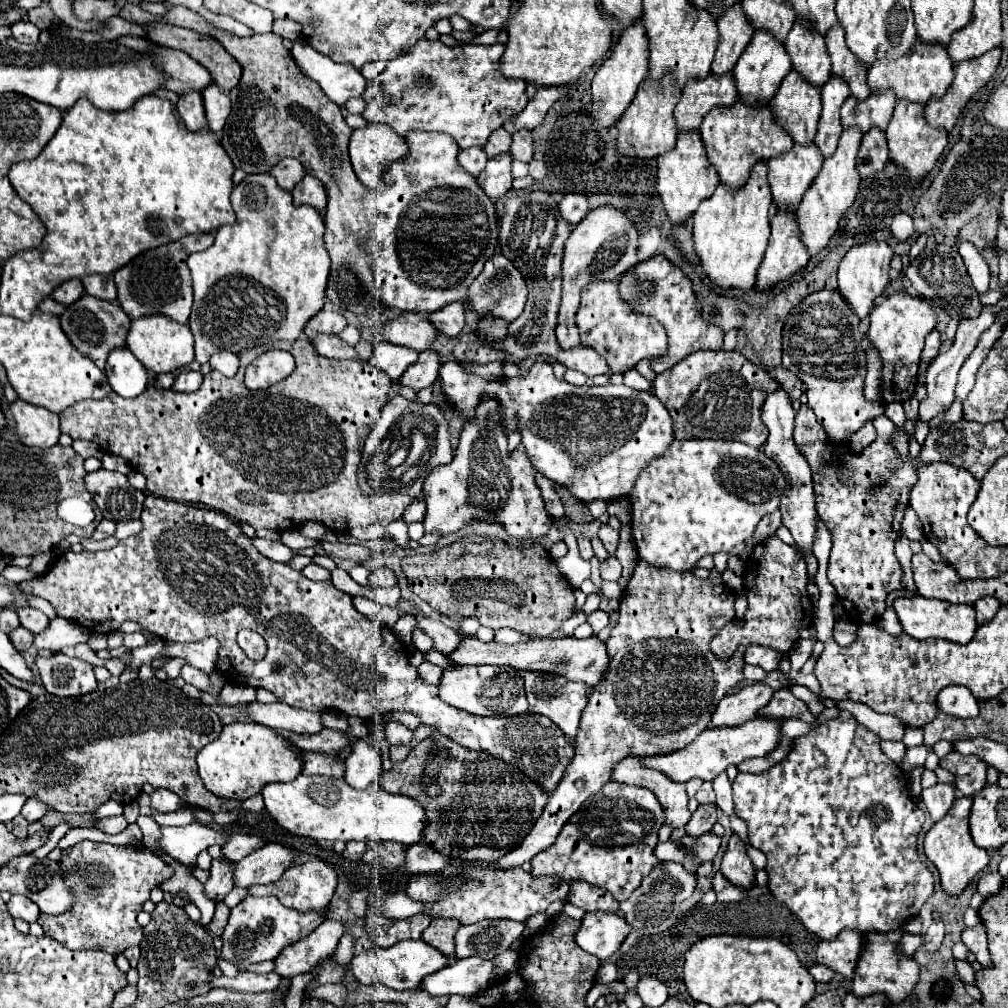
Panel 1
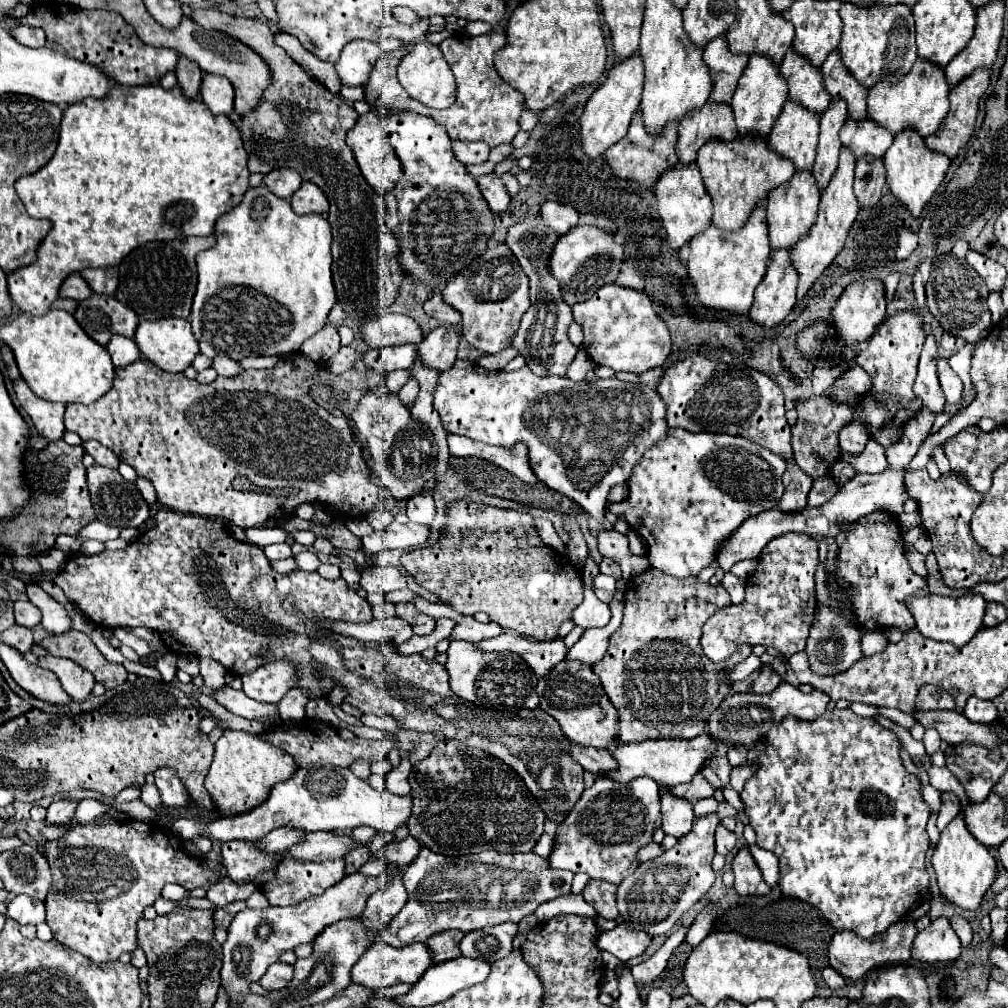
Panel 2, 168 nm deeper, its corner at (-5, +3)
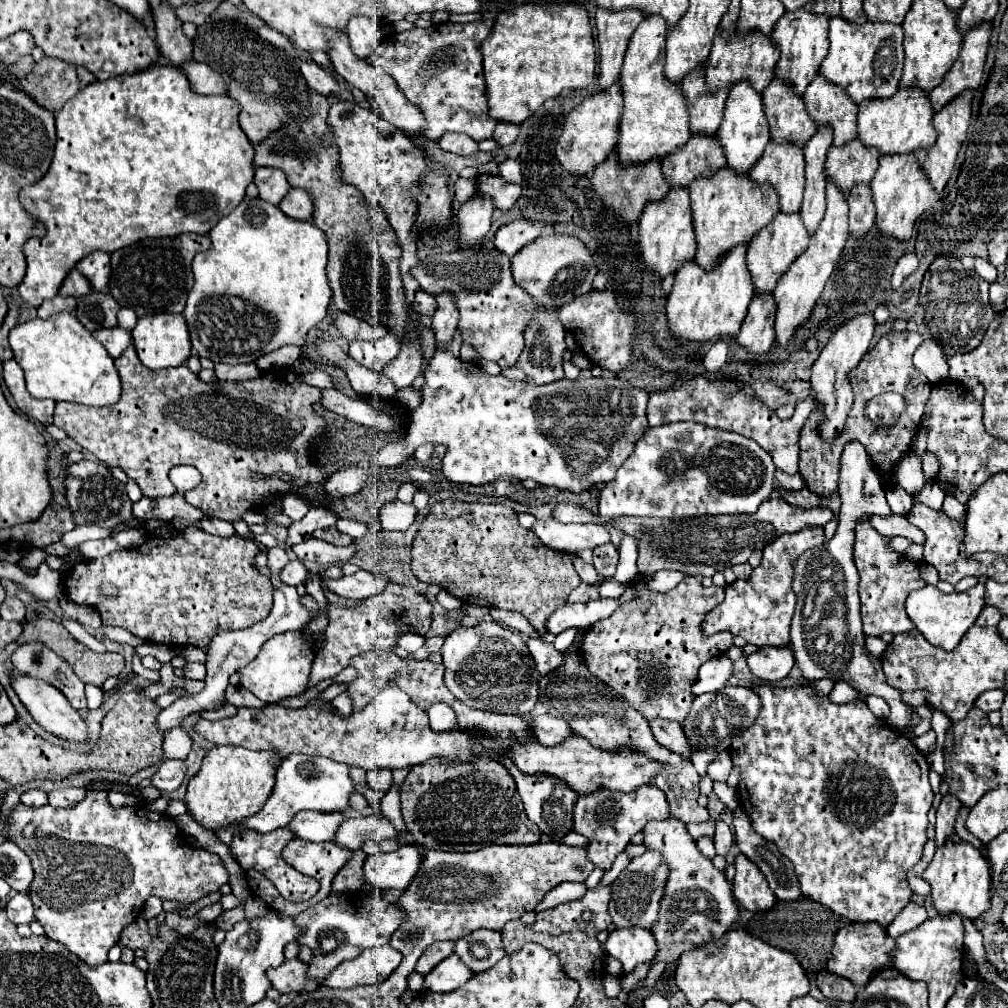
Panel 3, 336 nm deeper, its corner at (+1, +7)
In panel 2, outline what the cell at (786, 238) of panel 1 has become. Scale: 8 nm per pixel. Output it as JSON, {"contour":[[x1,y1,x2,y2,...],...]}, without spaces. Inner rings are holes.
{"contour":[[775,251,765,279,755,289,755,301,749,319,767,329,781,325,795,307,797,273,789,261,789,251]]}

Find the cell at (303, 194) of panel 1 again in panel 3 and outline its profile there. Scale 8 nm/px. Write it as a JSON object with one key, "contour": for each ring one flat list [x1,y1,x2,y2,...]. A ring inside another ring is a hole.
{"contour":[[291,187,289,193,283,197,283,201,279,203,279,209,293,219,309,221,313,215,313,199,311,199,309,191,303,191,299,187]]}

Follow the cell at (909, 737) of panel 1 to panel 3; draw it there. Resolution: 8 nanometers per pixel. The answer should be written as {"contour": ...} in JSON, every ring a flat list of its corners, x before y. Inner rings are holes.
{"contour":[[869,695,865,697,865,703,869,709,873,709,873,715,881,717,881,719,887,719,889,717,889,705,883,697,877,697,877,695]]}

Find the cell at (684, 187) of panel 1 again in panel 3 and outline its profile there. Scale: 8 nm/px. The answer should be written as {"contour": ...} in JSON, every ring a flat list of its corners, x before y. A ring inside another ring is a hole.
{"contour":[[671,187,667,195,659,201,651,201,639,217,639,245,647,267,665,279,669,273,677,271,687,259,697,253,697,239,693,231,693,215,689,207,689,187]]}

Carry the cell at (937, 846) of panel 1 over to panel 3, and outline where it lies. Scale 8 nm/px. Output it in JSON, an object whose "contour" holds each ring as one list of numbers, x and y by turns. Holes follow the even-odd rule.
{"contour":[[951,835,945,845,937,847,937,853,929,867,923,873,923,879,931,883,931,899,933,907,941,915,959,913,969,919,977,919,981,913,989,909,991,897,991,867,979,849,961,840,957,835]]}

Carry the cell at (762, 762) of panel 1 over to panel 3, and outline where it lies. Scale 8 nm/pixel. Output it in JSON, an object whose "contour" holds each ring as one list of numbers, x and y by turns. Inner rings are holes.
{"contour":[[723,751,723,753,717,755,717,759,709,765,707,775,709,775,713,781,727,781,731,769,733,769,733,761,731,761,729,753]]}

